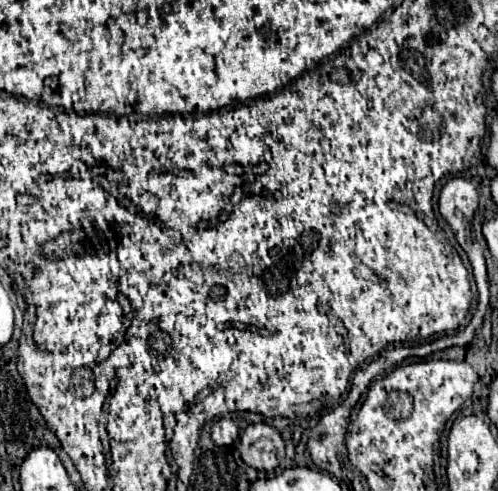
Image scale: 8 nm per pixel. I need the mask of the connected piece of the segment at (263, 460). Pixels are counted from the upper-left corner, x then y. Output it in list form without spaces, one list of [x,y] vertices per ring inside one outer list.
[[[250,424],[240,436],[238,452],[248,466],[270,472],[284,460],[284,442],[276,428],[268,424]]]

